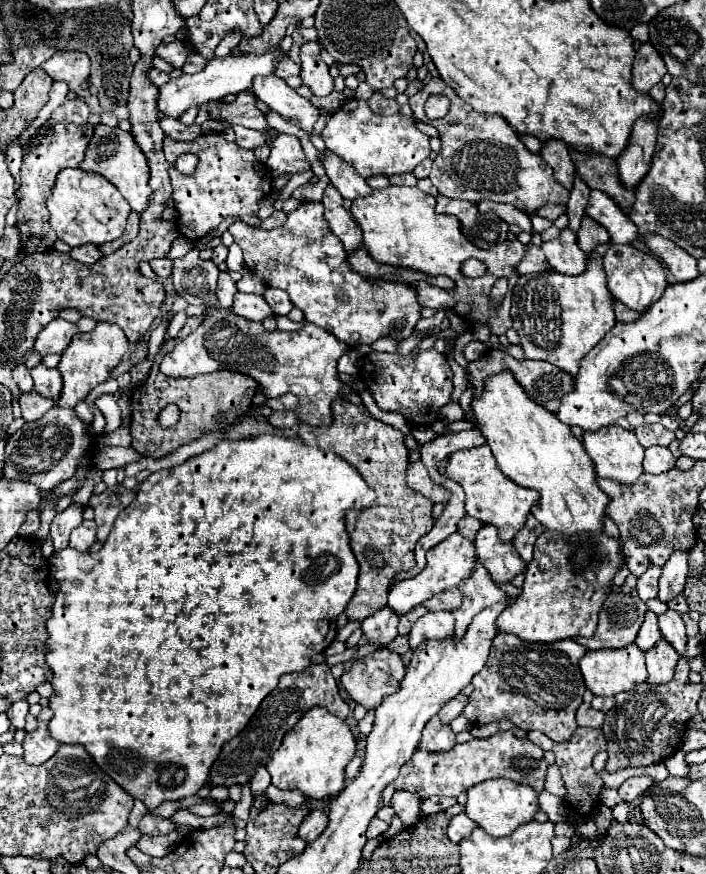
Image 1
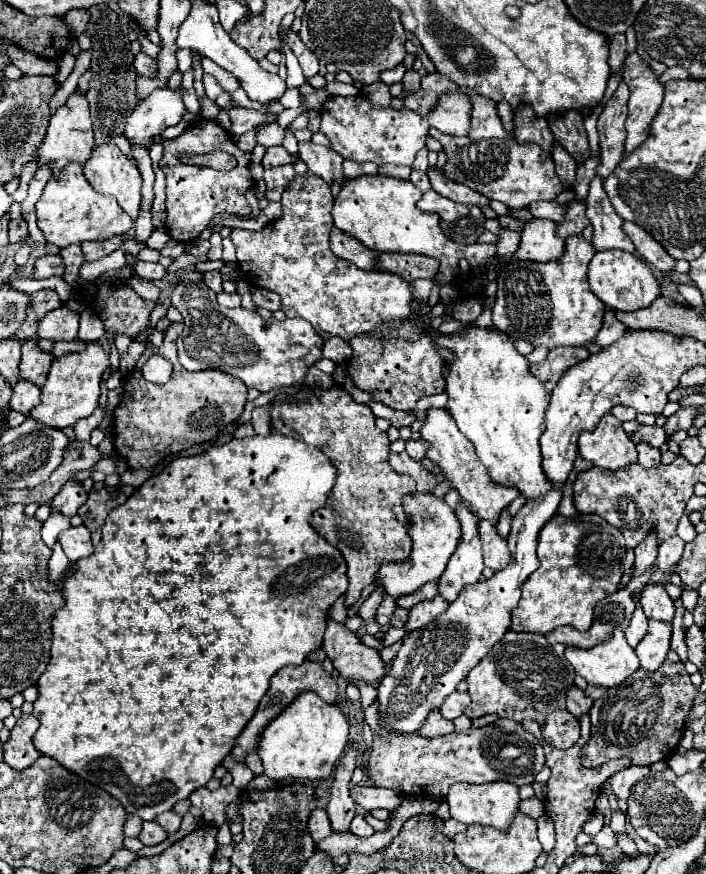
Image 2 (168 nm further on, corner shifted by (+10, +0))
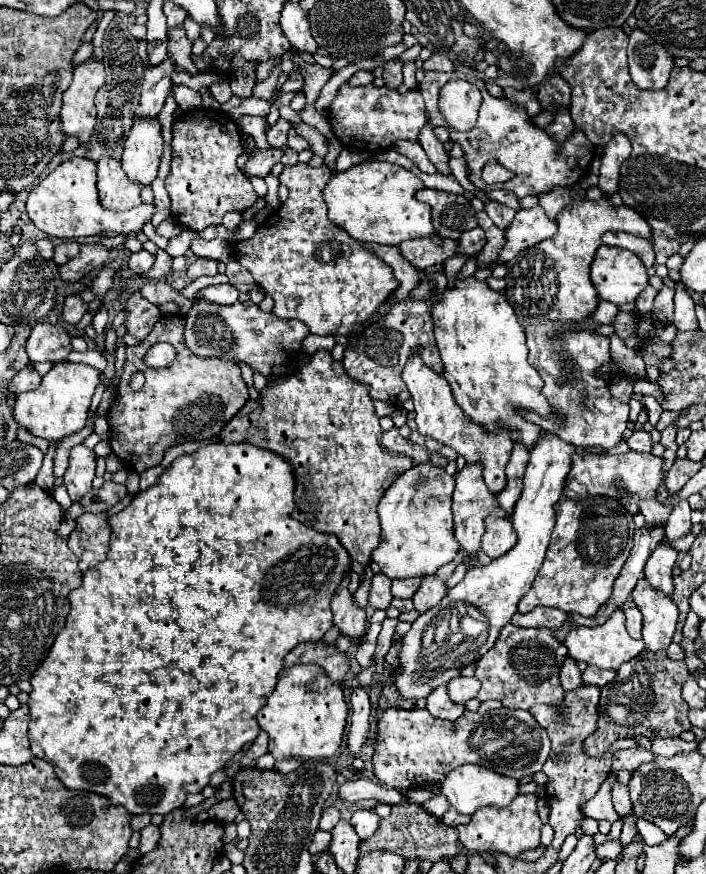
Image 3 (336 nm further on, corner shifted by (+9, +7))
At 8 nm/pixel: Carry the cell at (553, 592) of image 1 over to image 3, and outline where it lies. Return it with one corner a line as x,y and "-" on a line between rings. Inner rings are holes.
562,497
556,503
556,525
552,531
552,539
550,539
546,557
544,557
544,563
542,563
530,591
518,603
518,611
528,613
538,605
546,605
546,607
562,609
566,613
594,617
598,607
602,603
606,603
612,593
612,583
618,577
622,565
626,563
626,559
630,555
632,537
634,537
634,519
620,503
614,503
614,499
586,497
586,499
574,501
574,499

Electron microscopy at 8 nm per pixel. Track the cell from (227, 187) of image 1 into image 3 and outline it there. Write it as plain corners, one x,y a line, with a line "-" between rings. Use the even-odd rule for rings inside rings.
206,113
204,117
194,117
194,115
182,115
174,121
172,127
172,163
170,163
170,173
164,181
164,187
170,195
172,201
172,217
188,229
194,231
204,231
210,225
220,225
224,213
228,211
244,211
254,205
258,199
254,187
250,185
248,177
240,173
236,167
236,159
246,153
242,147
242,135
238,125
224,113

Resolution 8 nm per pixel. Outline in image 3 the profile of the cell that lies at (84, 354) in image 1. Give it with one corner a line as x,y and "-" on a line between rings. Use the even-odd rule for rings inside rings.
54,363
54,367
42,377
42,383
36,391
22,393
16,397
14,419
30,429
32,435
46,441
68,437
80,431
86,425
86,411
90,407
92,395
100,383
100,371
86,363

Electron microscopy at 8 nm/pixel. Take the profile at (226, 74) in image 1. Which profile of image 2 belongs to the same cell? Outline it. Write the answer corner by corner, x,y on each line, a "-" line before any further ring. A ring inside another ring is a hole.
159,88
149,98
141,100
125,124
125,138
133,146
151,148
153,138
181,120
185,114
183,92

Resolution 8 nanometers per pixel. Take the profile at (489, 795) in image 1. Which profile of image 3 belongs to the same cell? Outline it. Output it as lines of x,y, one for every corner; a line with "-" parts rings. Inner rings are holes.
460,765
456,769
452,769
446,779
440,785
442,795
446,795
448,803
462,815
472,815
476,809
480,807
506,807
508,803
512,803
512,799
520,793
520,783
512,777
502,777
490,769
478,767
478,765

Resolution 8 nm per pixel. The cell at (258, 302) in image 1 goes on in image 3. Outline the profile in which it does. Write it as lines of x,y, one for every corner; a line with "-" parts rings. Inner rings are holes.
212,285
212,287
204,287
198,295
202,295
204,299
218,303
218,305
230,305
238,301
238,289
228,285

